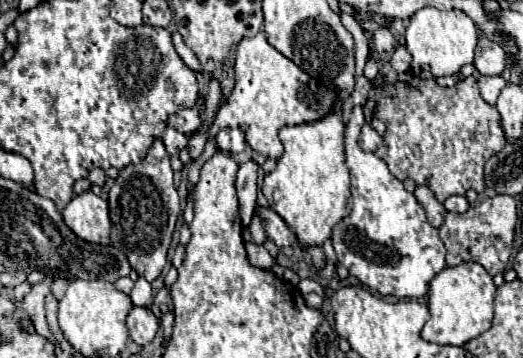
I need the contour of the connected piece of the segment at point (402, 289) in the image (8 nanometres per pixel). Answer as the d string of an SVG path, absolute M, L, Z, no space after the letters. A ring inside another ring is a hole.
M355 107L345 129L345 155L351 171L353 209L333 227L333 247L337 259L347 267L347 271L371 291L399 299L419 299L427 293L427 283L445 269L445 245L439 239L439 229L427 221L421 203L389 173L387 163L377 155L359 149L357 139L363 123L363 109Z

